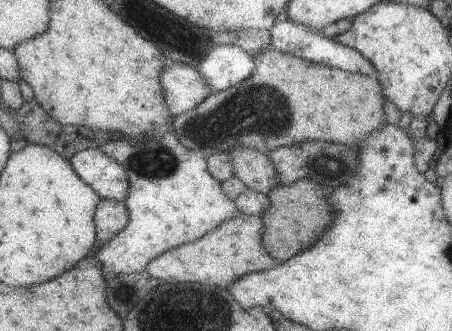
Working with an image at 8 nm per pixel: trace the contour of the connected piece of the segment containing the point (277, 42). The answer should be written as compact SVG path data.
M290 19L272 25L268 31L270 33L270 48L302 57L304 60L309 60L316 64L323 64L332 68L340 68L340 70L350 70L351 73L376 77L375 68L372 64L369 64L367 58L364 58L358 51L325 37L321 32L312 31L303 25L293 23Z

